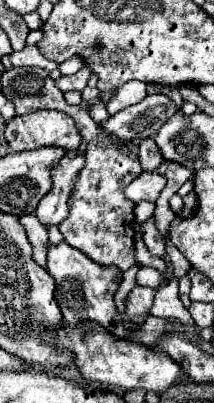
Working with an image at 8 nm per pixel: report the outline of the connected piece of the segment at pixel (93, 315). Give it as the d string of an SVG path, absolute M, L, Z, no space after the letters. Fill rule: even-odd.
M48 243L48 267L46 271L54 277L56 281L56 289L54 289L54 299L62 311L64 321L80 321L80 319L90 319L94 323L98 323L100 327L104 327L108 332L119 338L127 338L130 330L127 330L120 317L118 311L114 307L114 293L120 285L122 273L114 267L104 267L98 265L94 261L90 261L82 251L70 247L68 243L58 243L52 245Z

